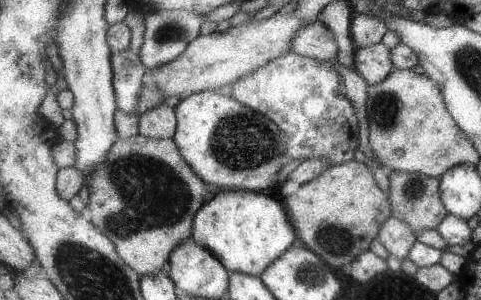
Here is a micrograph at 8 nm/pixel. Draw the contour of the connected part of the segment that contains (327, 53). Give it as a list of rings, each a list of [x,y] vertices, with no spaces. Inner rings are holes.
[[[319,20],[298,30],[293,44],[292,53],[323,61],[336,61],[340,50],[334,32]]]

